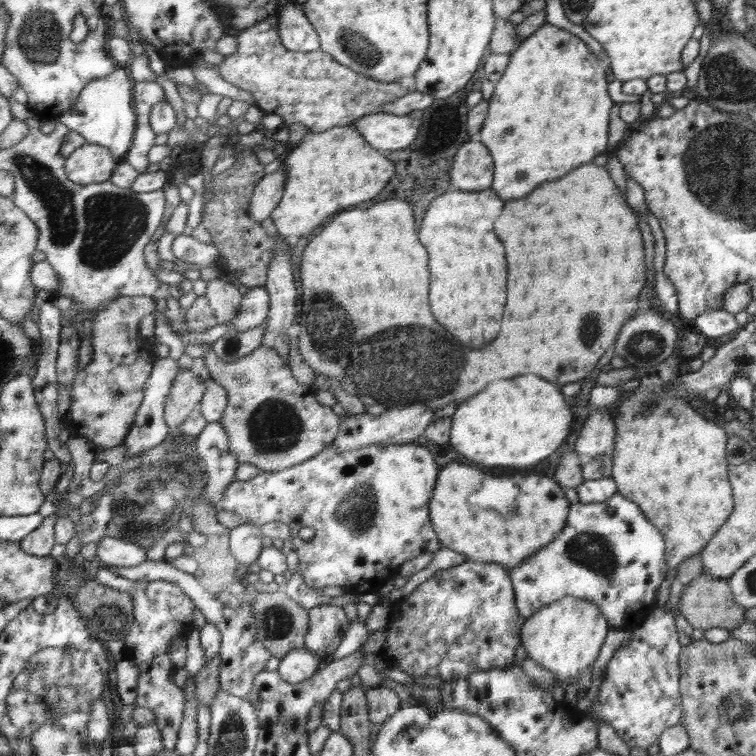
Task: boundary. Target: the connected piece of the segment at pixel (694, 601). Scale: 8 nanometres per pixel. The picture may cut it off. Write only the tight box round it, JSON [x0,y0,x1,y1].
[679,575,746,631]

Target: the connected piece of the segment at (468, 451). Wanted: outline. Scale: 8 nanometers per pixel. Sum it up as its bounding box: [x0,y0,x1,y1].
[448,374,572,466]

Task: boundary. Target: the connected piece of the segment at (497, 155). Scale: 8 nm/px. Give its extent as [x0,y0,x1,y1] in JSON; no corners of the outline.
[476,22,614,200]

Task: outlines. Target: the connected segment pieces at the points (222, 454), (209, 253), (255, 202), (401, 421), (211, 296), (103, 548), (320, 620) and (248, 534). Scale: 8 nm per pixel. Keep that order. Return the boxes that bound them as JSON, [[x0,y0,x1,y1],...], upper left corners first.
[[195,422,240,508],[172,231,219,268],[249,163,286,224],[332,403,434,453],[206,279,241,324],[99,536,148,566],[304,605,349,658],[228,522,263,564]]

